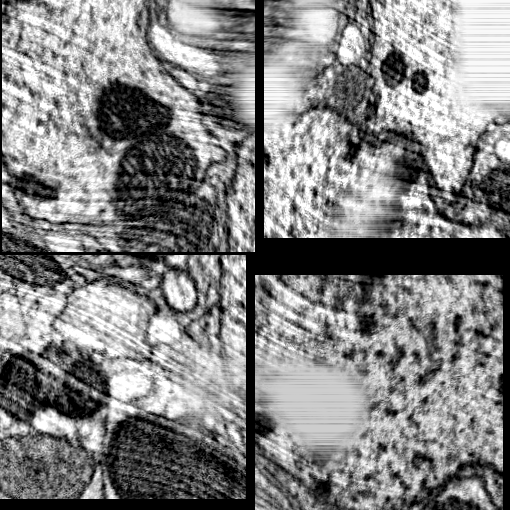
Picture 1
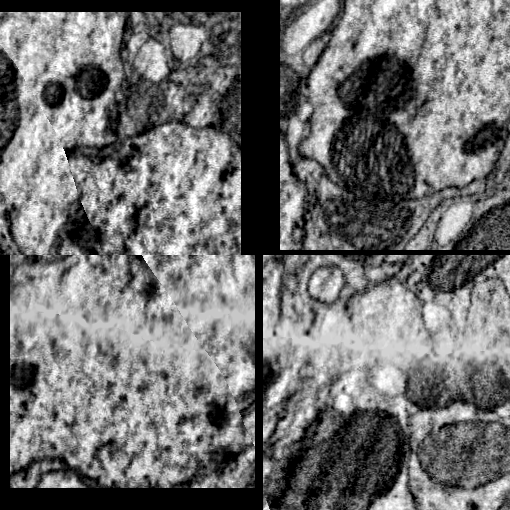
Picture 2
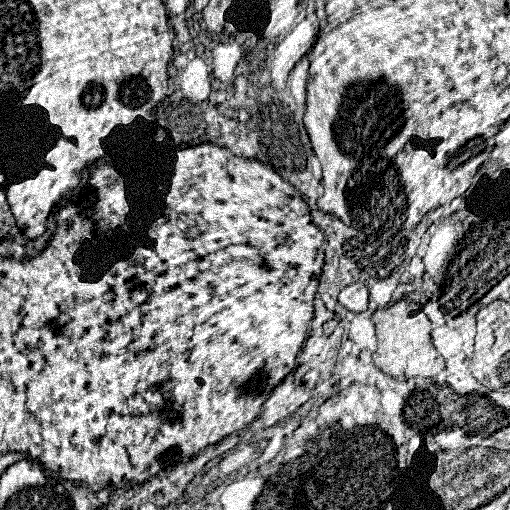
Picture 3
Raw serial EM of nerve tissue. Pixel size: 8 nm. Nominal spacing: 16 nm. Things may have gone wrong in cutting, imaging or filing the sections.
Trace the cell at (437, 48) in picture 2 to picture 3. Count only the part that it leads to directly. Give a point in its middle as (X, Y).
(408, 117)

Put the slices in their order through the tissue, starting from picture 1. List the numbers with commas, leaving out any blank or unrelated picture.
1, 2, 3

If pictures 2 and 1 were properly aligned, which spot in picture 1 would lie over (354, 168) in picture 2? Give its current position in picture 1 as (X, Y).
(178, 176)

